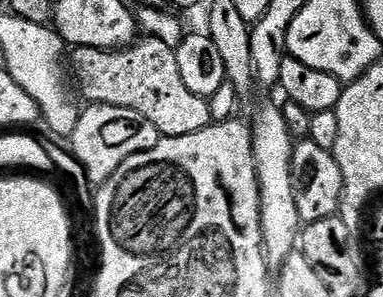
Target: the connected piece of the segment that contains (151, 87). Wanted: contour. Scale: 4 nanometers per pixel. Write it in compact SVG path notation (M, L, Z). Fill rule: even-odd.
M144 36L128 45L126 49L72 48L69 53L69 69L73 74L74 84L76 81L83 92L84 102L109 107L129 107L129 111L145 115L145 119L149 119L149 123L153 123L153 127L157 127L157 131L163 137L193 135L212 124L210 100L201 95L193 95L193 91L185 87L185 82L181 80L181 71L177 67L175 50L165 47L165 43L161 43L161 39L156 37Z

